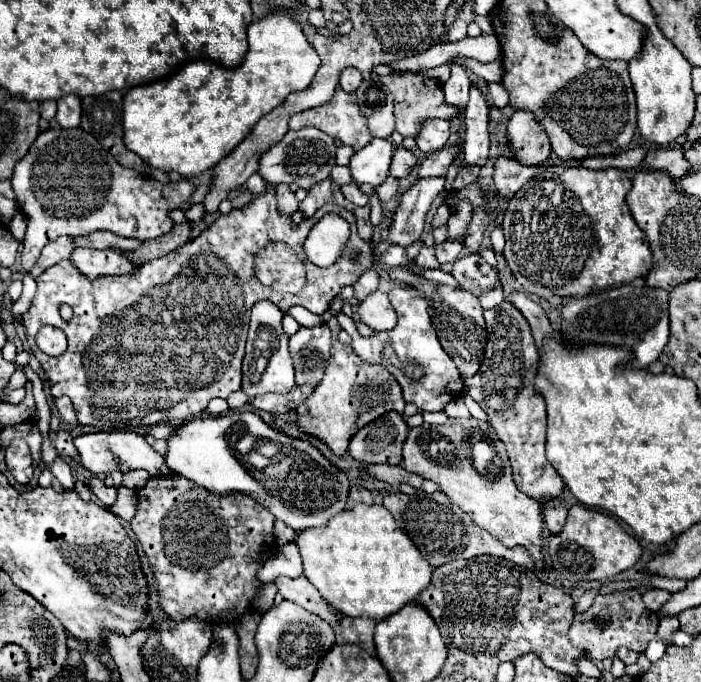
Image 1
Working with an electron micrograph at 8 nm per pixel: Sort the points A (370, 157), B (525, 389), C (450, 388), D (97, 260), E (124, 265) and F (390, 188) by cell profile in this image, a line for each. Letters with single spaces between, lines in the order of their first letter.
A
B
C
D E
F

